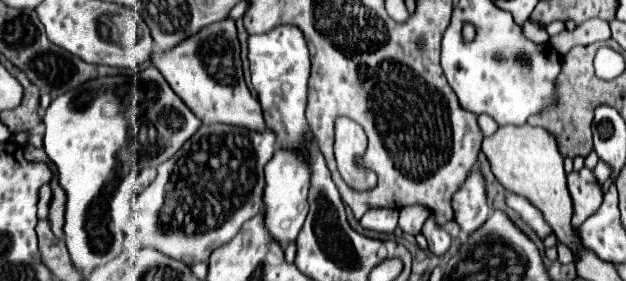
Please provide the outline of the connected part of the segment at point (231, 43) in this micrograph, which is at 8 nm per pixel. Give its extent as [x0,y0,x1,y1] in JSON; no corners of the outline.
[151,18,265,130]

